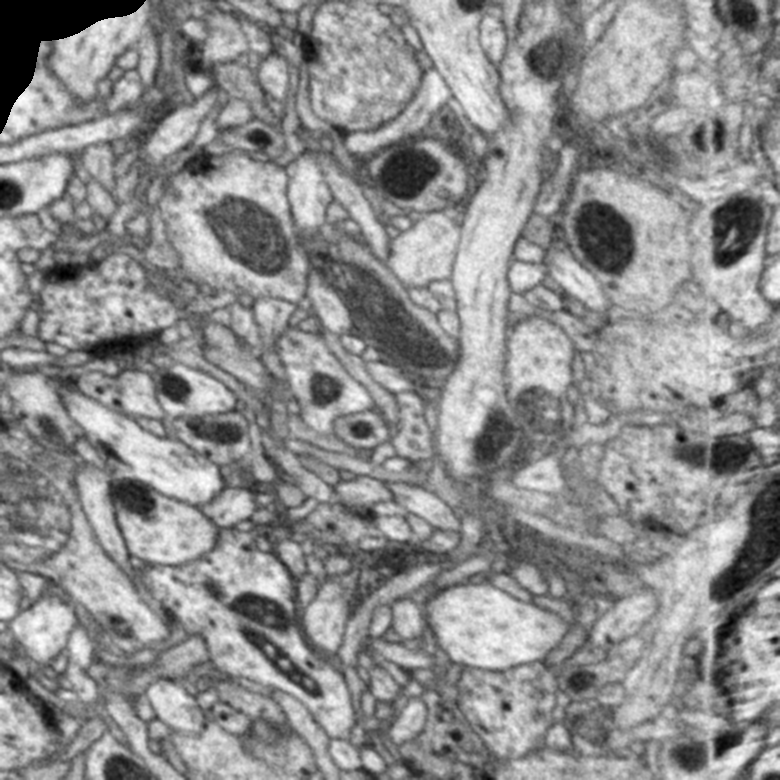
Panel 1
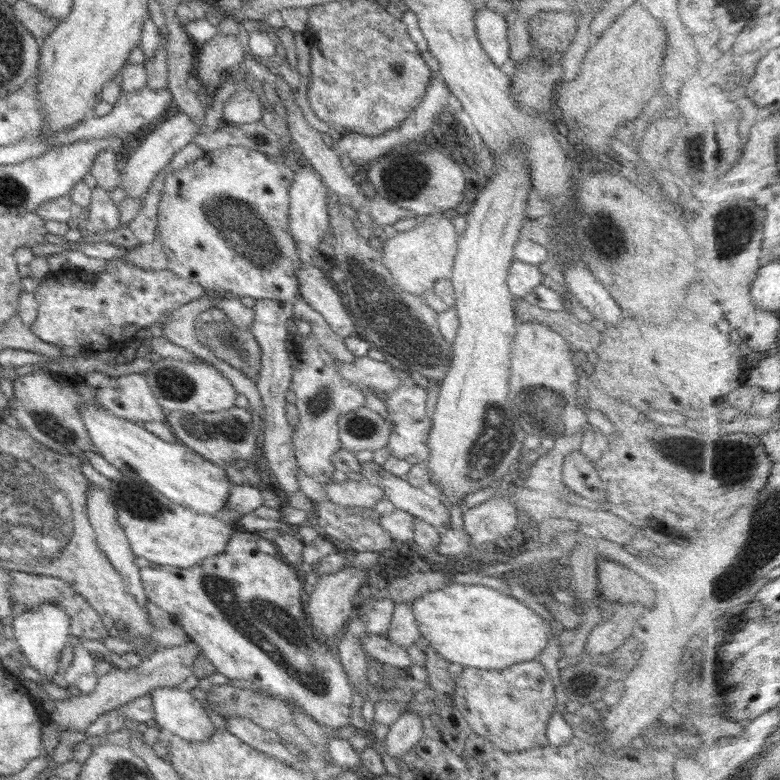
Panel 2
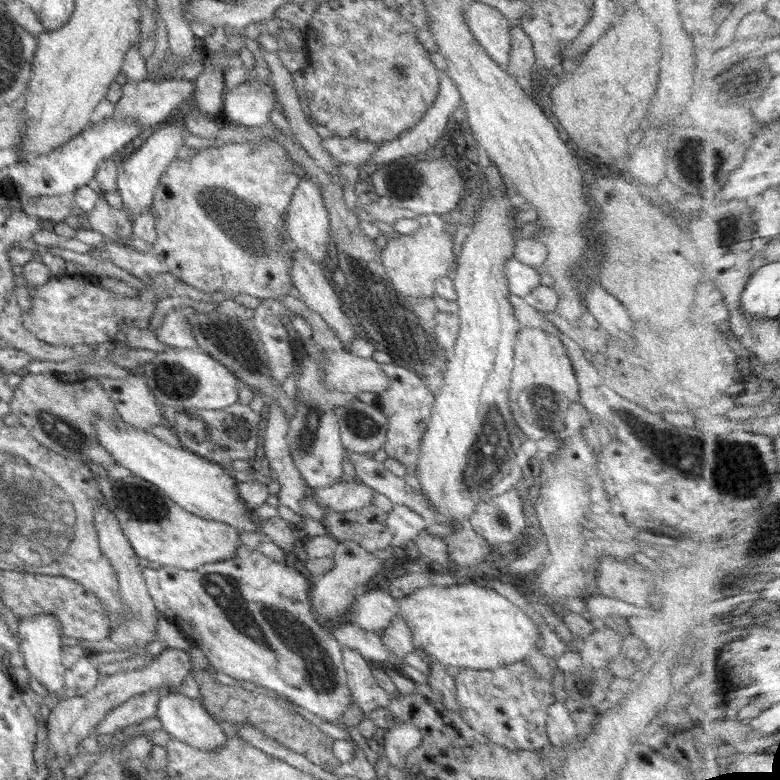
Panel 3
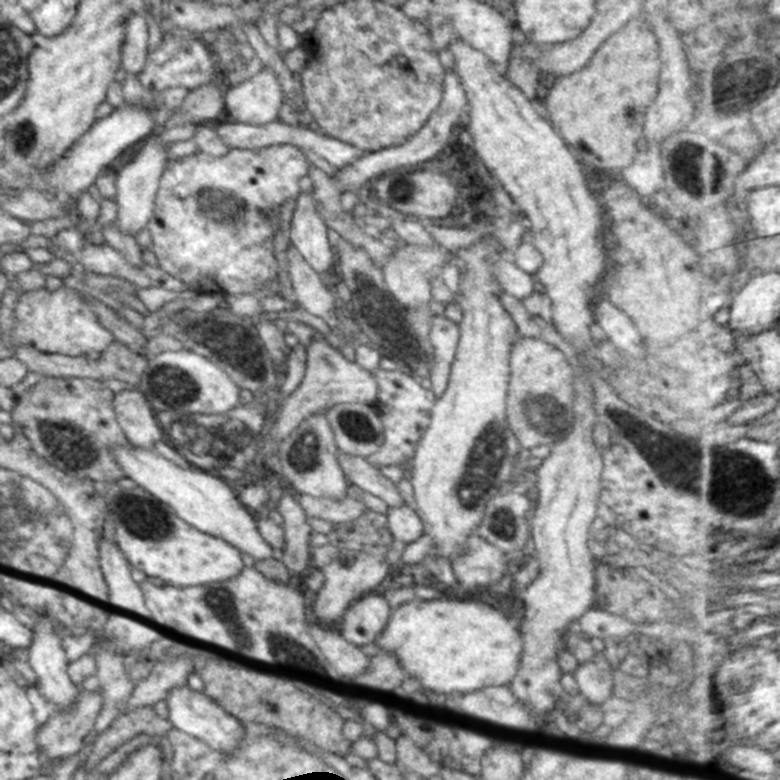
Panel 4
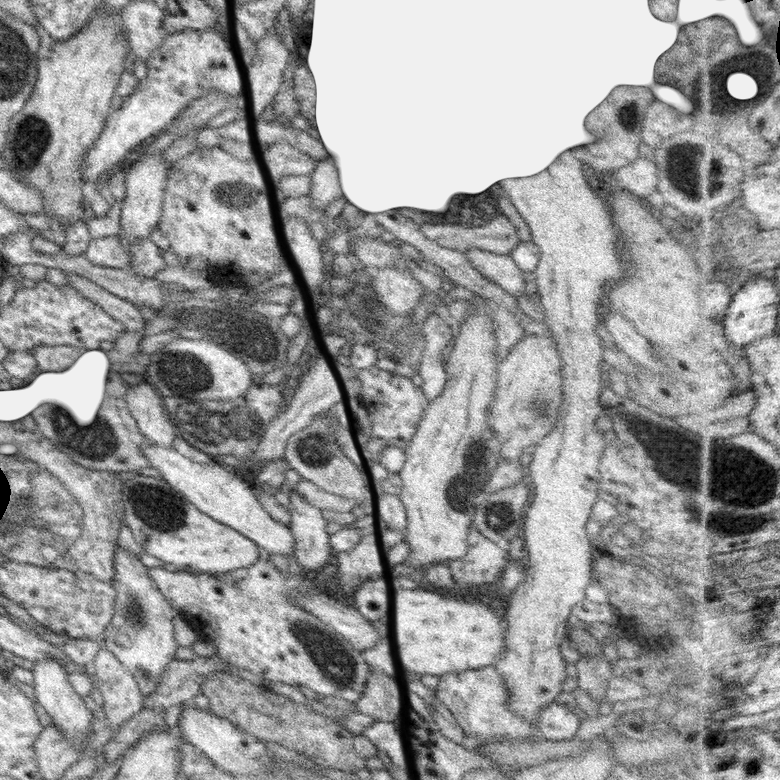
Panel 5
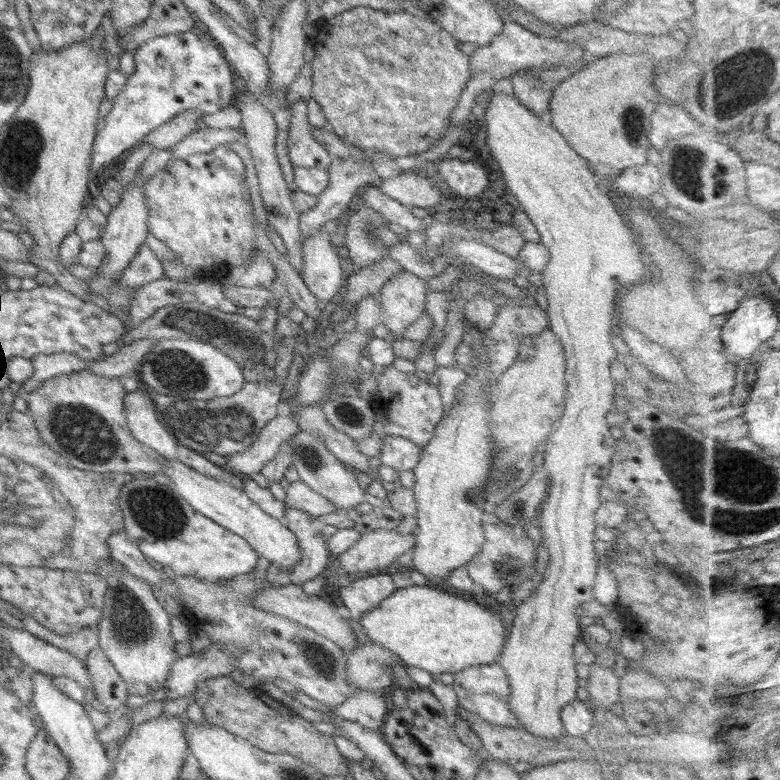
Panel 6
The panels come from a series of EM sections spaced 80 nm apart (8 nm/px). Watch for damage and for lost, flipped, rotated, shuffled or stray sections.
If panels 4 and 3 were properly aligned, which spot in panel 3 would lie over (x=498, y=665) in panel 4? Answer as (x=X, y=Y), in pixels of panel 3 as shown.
(x=504, y=645)

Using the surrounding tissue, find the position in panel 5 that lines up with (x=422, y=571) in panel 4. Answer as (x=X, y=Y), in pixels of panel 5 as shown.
(x=411, y=564)

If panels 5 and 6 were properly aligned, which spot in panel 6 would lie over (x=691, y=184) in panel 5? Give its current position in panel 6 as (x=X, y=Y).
(x=694, y=183)

